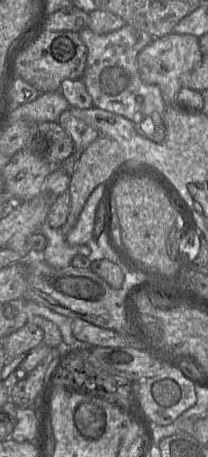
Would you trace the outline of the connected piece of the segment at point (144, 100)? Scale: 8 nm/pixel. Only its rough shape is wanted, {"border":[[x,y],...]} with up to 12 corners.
{"border":[[129,24],[86,27],[81,80],[93,106],[162,142],[166,104],[141,80],[139,52],[154,38]]}

